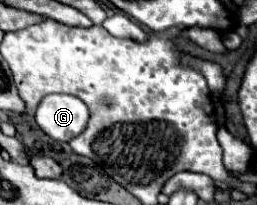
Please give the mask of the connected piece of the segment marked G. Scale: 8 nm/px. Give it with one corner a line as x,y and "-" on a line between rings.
46,95
40,101
34,117
46,135
50,135
54,141
68,143
86,129
90,111
78,97

